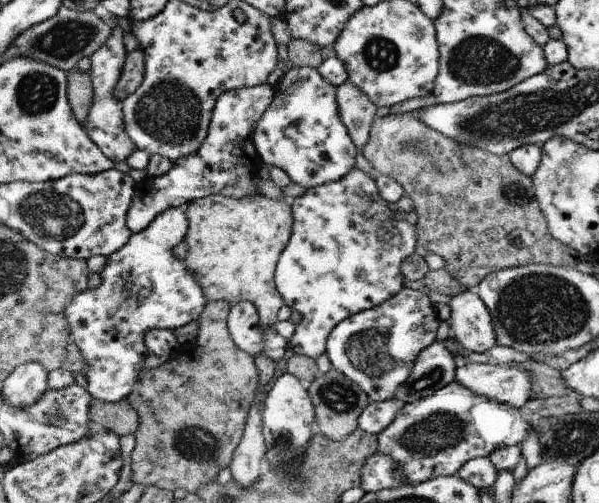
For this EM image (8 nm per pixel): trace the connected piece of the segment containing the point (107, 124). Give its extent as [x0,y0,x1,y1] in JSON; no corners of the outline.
[83,27,137,163]

